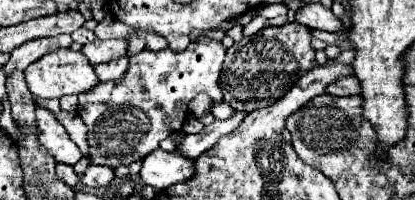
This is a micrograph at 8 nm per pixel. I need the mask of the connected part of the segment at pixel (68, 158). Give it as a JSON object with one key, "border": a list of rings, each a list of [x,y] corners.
{"border":[[[35,104],[37,110],[37,126],[33,126],[41,146],[47,148],[47,152],[57,160],[65,164],[75,164],[81,156],[75,142],[71,142],[67,130],[59,124],[59,120],[53,116],[51,110],[41,108]]]}

